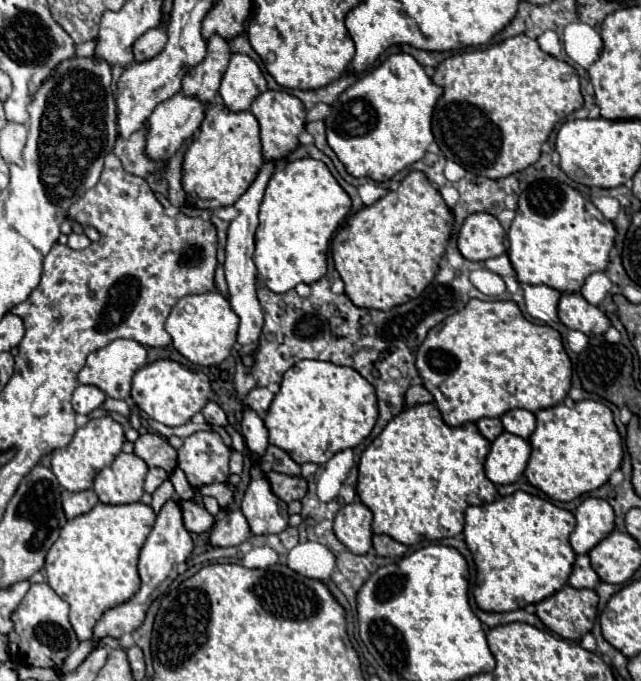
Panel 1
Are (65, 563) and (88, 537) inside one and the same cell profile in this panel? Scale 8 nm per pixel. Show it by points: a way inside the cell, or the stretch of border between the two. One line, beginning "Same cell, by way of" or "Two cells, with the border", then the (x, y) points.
Same cell, by way of (73, 551)

